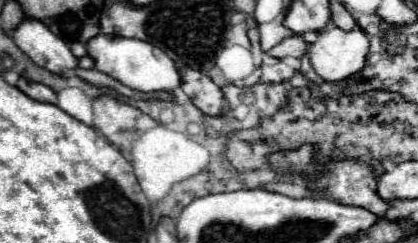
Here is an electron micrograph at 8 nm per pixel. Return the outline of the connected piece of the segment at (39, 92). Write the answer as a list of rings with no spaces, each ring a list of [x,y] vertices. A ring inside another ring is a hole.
[[[20,78],[16,84],[24,94],[28,94],[30,98],[38,100],[38,102],[48,102],[48,104],[56,104],[56,92],[52,88],[48,88],[46,84],[40,82],[30,82],[26,78]]]

